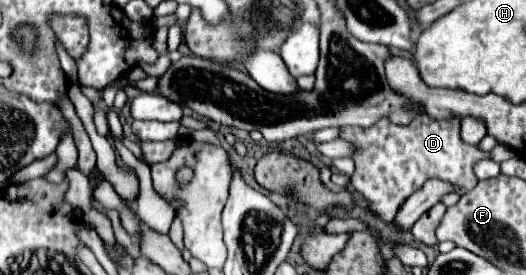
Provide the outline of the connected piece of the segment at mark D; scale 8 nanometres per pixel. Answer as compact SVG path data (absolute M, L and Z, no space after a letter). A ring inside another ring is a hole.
M419 116L409 126L395 126L389 120L379 120L371 128L343 126L339 128L339 138L347 140L355 152L355 172L351 176L351 188L361 192L369 202L369 210L389 224L403 198L419 190L427 180L437 178L457 186L457 194L463 196L475 188L479 182L473 166L479 160L491 158L491 154L481 152L477 146L461 140L461 118L435 120L431 116Z

